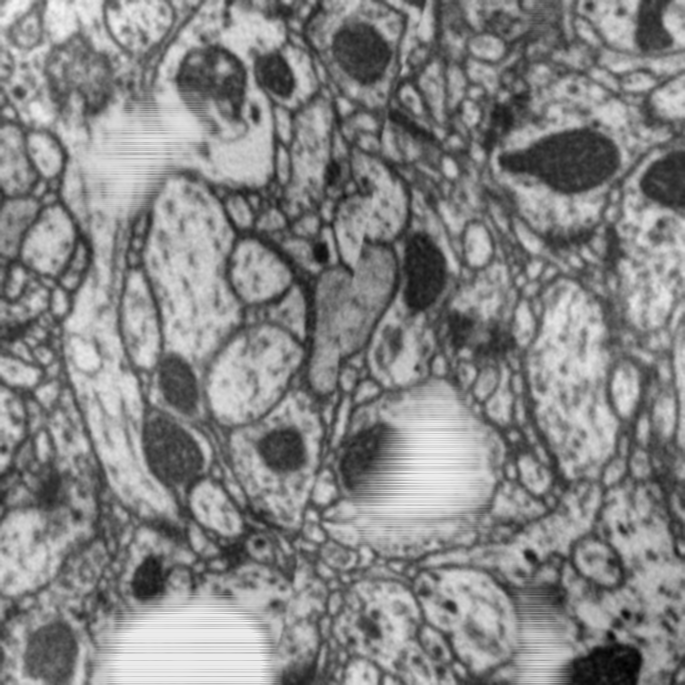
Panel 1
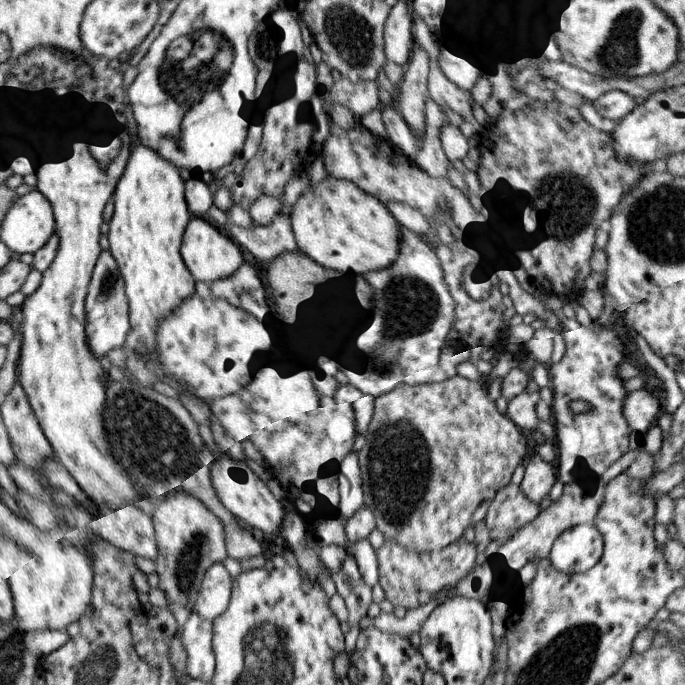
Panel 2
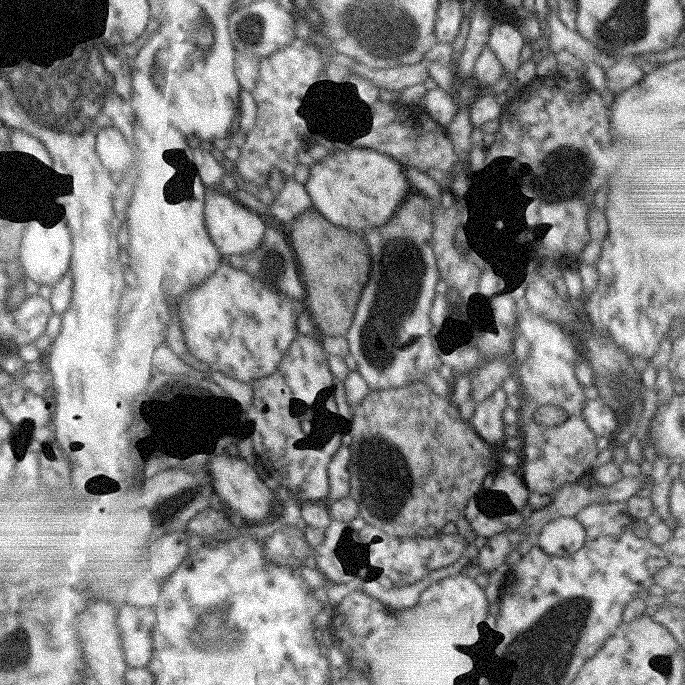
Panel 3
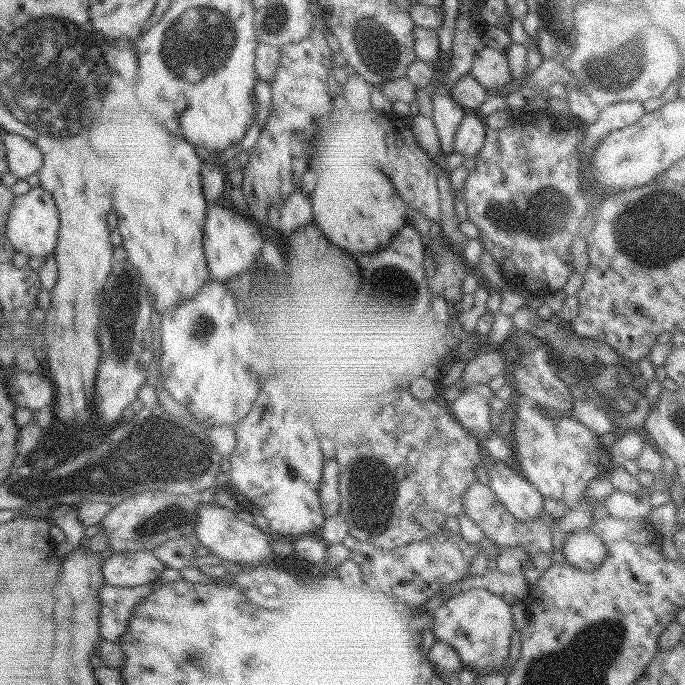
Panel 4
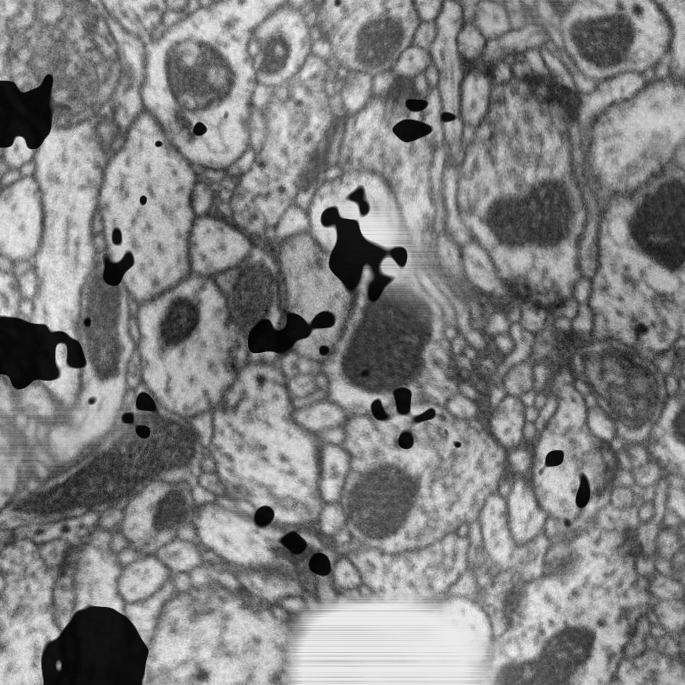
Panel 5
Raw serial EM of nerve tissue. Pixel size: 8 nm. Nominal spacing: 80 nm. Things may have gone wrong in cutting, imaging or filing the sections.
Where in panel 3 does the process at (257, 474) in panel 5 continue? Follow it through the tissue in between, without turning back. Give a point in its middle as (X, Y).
(304, 387)

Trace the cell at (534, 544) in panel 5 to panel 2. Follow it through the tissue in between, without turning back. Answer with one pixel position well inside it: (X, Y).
(508, 512)

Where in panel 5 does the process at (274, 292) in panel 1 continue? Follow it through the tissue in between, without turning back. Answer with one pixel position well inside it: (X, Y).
(218, 247)

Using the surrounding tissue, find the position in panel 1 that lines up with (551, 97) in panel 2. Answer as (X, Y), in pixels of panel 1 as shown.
(576, 74)

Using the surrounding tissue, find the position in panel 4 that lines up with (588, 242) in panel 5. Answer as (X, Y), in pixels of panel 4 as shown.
(574, 241)

